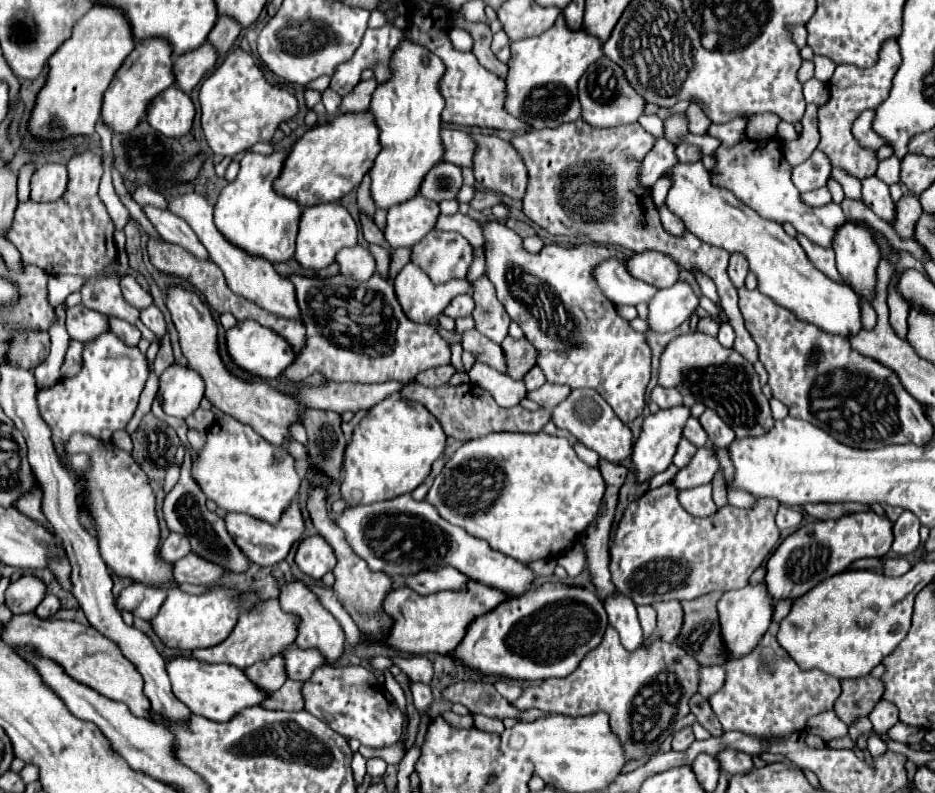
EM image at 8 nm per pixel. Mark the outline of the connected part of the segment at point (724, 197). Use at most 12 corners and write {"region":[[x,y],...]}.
{"region":[[677,163],[665,205],[741,253],[761,293],[823,331],[861,331],[859,299],[775,221]]}

